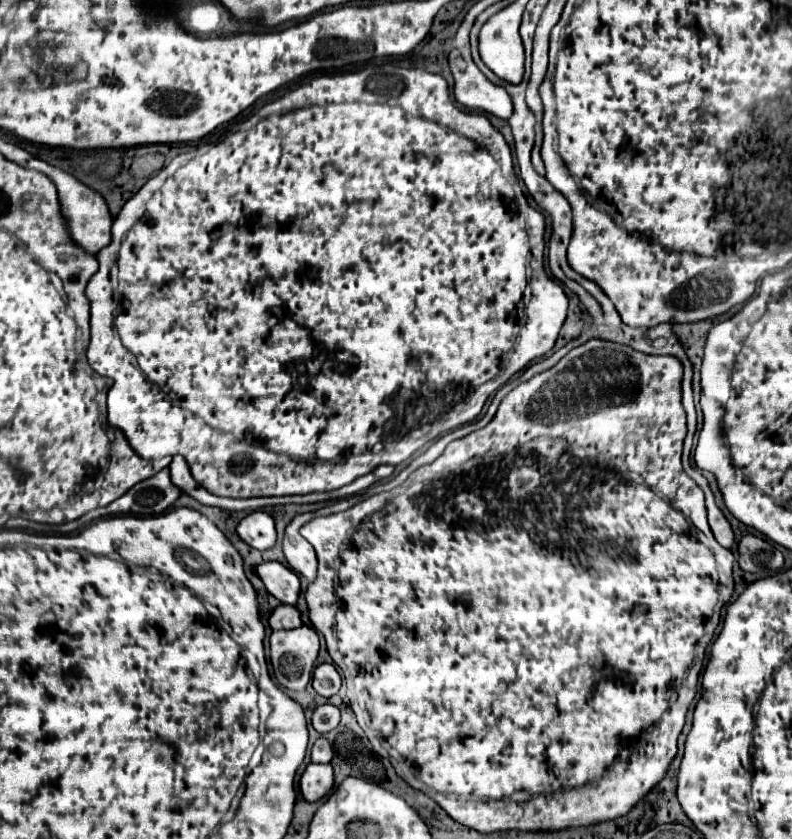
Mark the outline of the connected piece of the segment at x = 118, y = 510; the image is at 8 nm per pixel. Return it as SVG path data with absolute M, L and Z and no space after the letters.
M165 467L165 469L161 469L157 475L153 475L153 477L145 479L145 481L137 483L135 487L131 487L131 489L129 489L121 499L117 499L117 501L109 503L109 505L107 505L107 507L103 507L103 509L95 509L95 511L91 511L91 513L83 515L81 519L77 519L77 521L73 521L73 523L65 523L65 525L53 527L53 525L39 525L39 523L27 521L27 519L9 519L9 521L5 523L5 527L7 527L7 529L27 529L27 531L41 533L41 535L73 533L73 531L79 531L81 527L87 527L89 523L93 523L93 521L97 521L97 519L101 519L101 517L111 517L111 515L139 515L139 517L151 517L151 515L159 515L159 513L167 511L167 509L169 509L169 507L179 499L179 495L181 495L181 489L179 489L179 487L175 487L175 485L171 483L171 479L169 479L169 469Z

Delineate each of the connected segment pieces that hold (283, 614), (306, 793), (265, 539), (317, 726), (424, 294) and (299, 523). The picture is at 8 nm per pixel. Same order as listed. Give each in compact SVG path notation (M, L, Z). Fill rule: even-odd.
M279 605L275 607L275 611L271 613L269 617L269 625L273 631L279 631L279 629L295 629L295 627L301 627L303 621L301 621L301 613L295 605Z
M307 765L299 781L305 801L319 801L333 789L333 769L331 765Z
M267 511L249 513L245 519L241 519L241 523L237 527L237 533L247 545L251 545L259 551L271 549L277 541L275 519Z
M321 705L313 711L313 717L311 717L311 723L313 723L313 729L319 731L319 733L327 733L327 731L333 731L341 721L341 713L335 705Z
M377 65L377 67L367 67L363 71L339 72L335 73L335 75L321 74L307 82L301 82L297 88L263 105L256 111L256 114L253 113L249 118L243 120L241 128L234 128L232 131L226 132L226 136L222 134L218 138L218 143L217 141L210 142L210 149L209 143L203 143L194 149L194 155L193 151L190 151L175 157L156 174L158 177L151 179L133 199L129 199L127 205L124 205L114 218L112 225L115 225L113 227L113 243L107 249L103 249L101 253L97 253L97 259L99 259L101 267L91 277L91 281L87 285L87 297L91 301L91 343L89 343L89 349L87 349L87 359L89 359L89 365L91 365L93 371L97 371L99 375L109 377L109 379L115 381L113 387L109 389L109 395L107 395L109 423L113 427L119 427L125 433L129 445L143 459L157 459L157 457L163 457L163 455L183 455L187 459L189 467L191 467L191 473L193 473L195 481L199 485L203 485L207 491L215 493L215 495L221 495L221 497L247 499L247 497L297 495L297 493L339 489L343 485L353 483L353 479L373 471L373 467L377 467L381 463L391 463L391 465L403 463L415 451L419 451L423 445L427 445L429 441L437 439L441 433L451 431L457 425L473 421L481 413L481 409L483 409L483 405L485 405L485 401L489 399L491 393L495 393L499 387L503 387L515 373L523 371L531 361L545 357L545 353L549 353L553 349L555 339L557 339L557 335L561 331L561 325L563 325L563 321L567 317L567 303L569 303L565 291L545 273L545 267L543 267L545 217L527 203L527 199L525 199L525 195L523 195L523 191L521 191L521 187L517 183L515 171L513 171L511 149L505 143L507 143L505 137L491 125L486 115L477 113L465 113L463 115L461 113L461 109L451 101L449 85L447 85L447 81L441 75L427 73L427 71L421 71L421 69L403 69L403 67L395 67L395 65ZM501 169L509 171L507 177L503 175ZM131 225L135 227L133 231L129 231ZM115 261L117 261L117 277L115 277L117 283L113 283L111 281L113 275L109 275L109 271L113 271L111 267L115 265Z
M303 513L303 515L297 515L285 529L285 537L283 537L283 553L291 565L291 569L299 575L303 575L307 581L313 581L315 575L317 575L317 557L315 557L315 551L310 543L307 543L299 529L315 519L317 513Z

